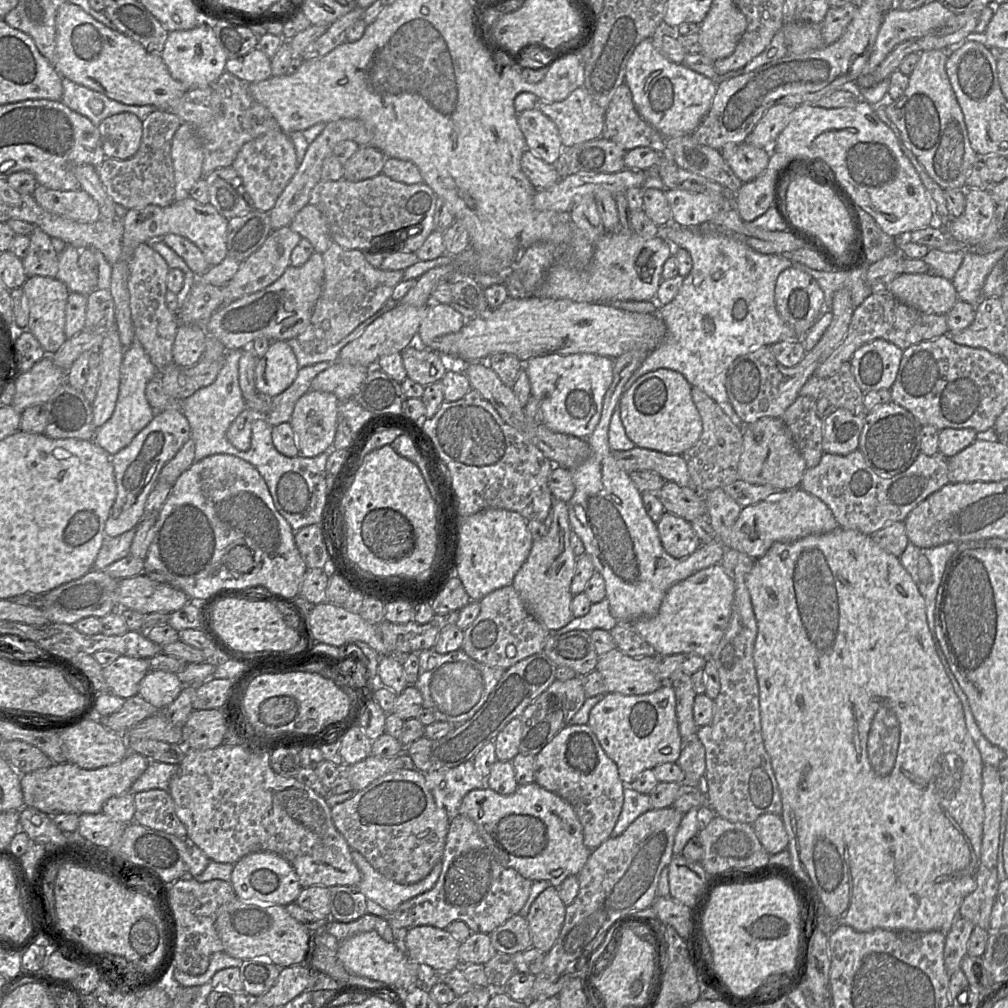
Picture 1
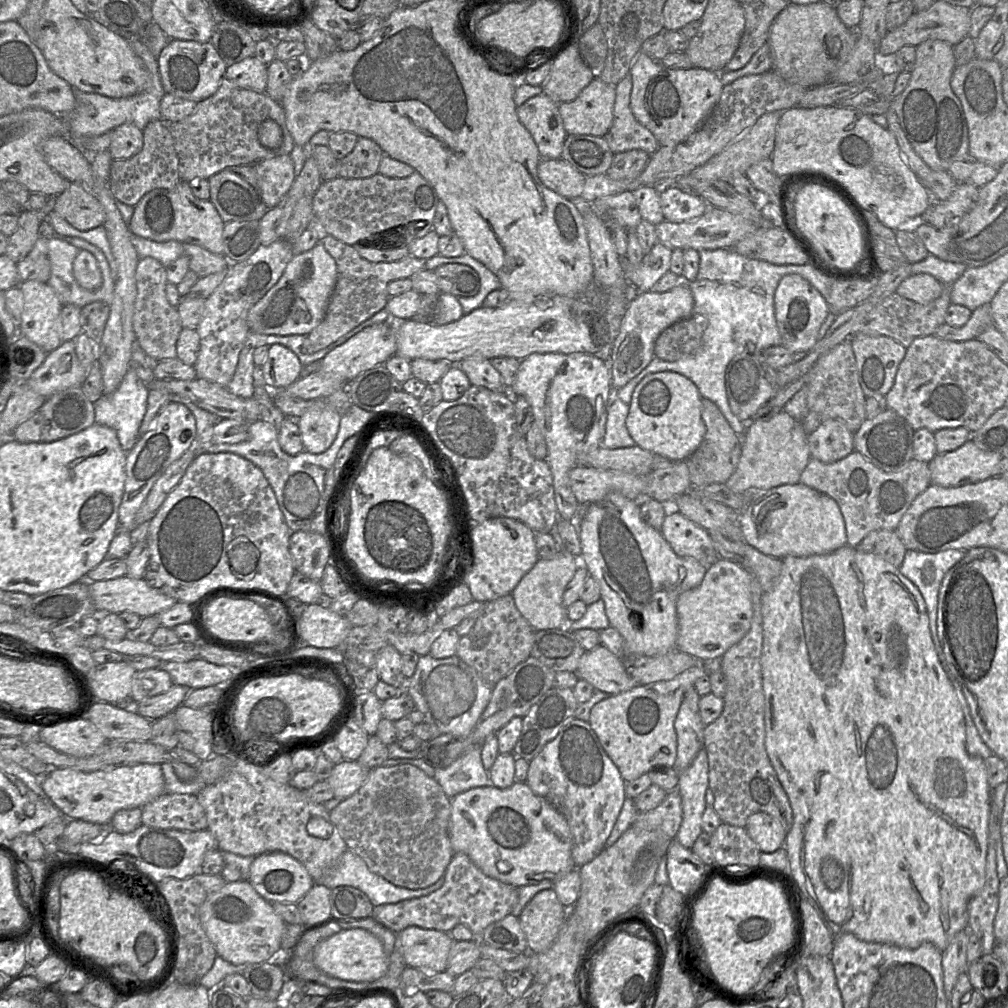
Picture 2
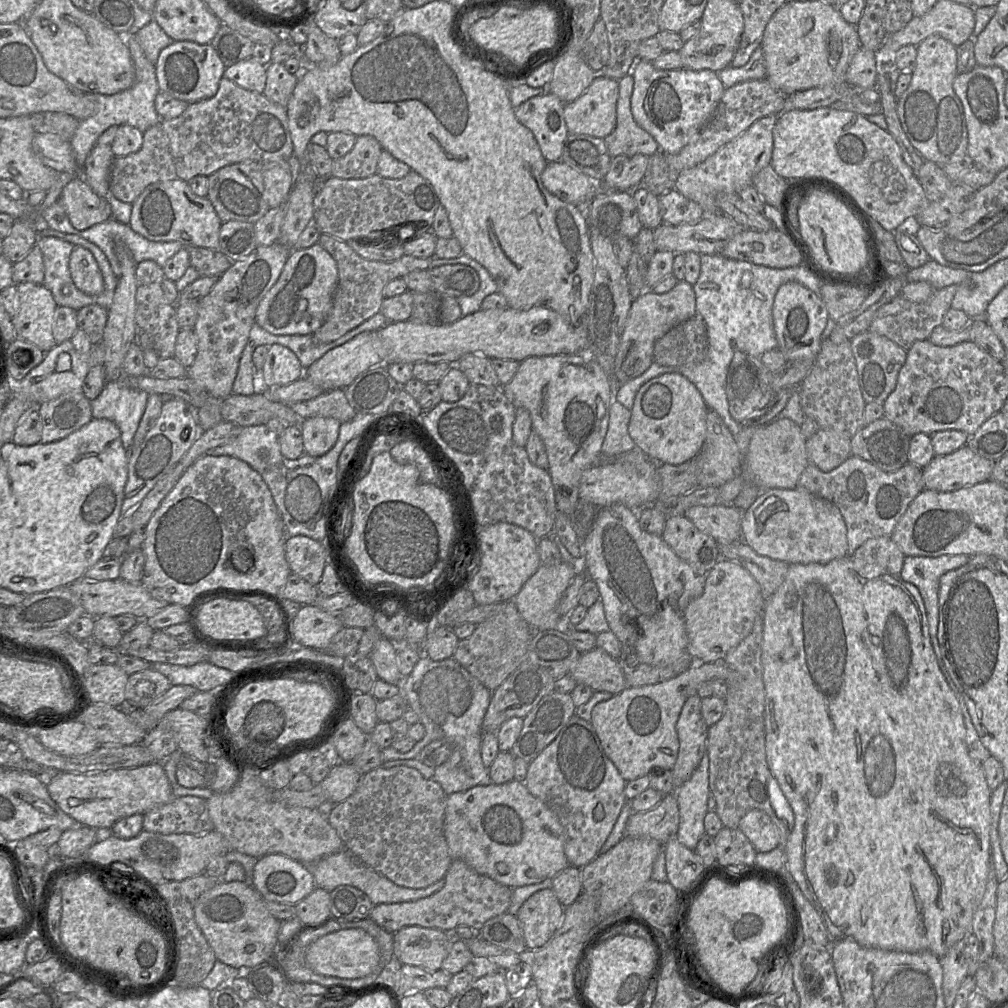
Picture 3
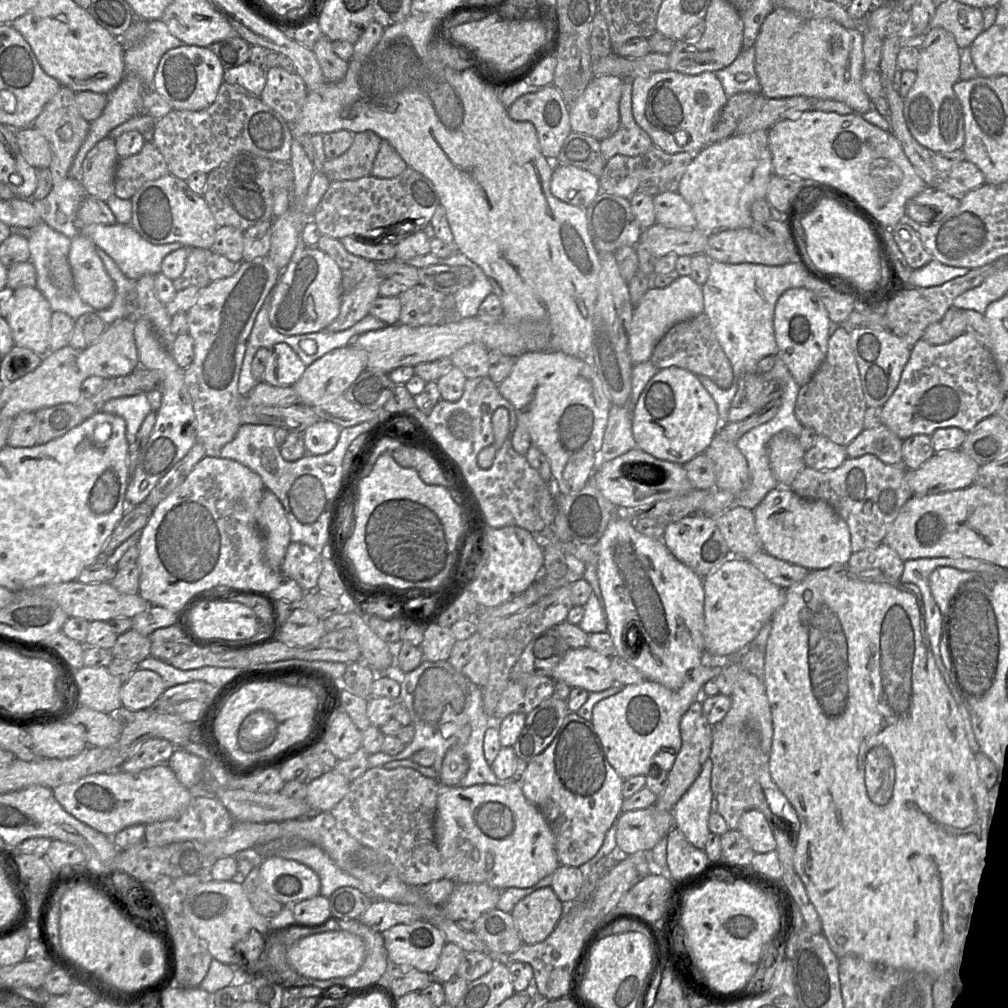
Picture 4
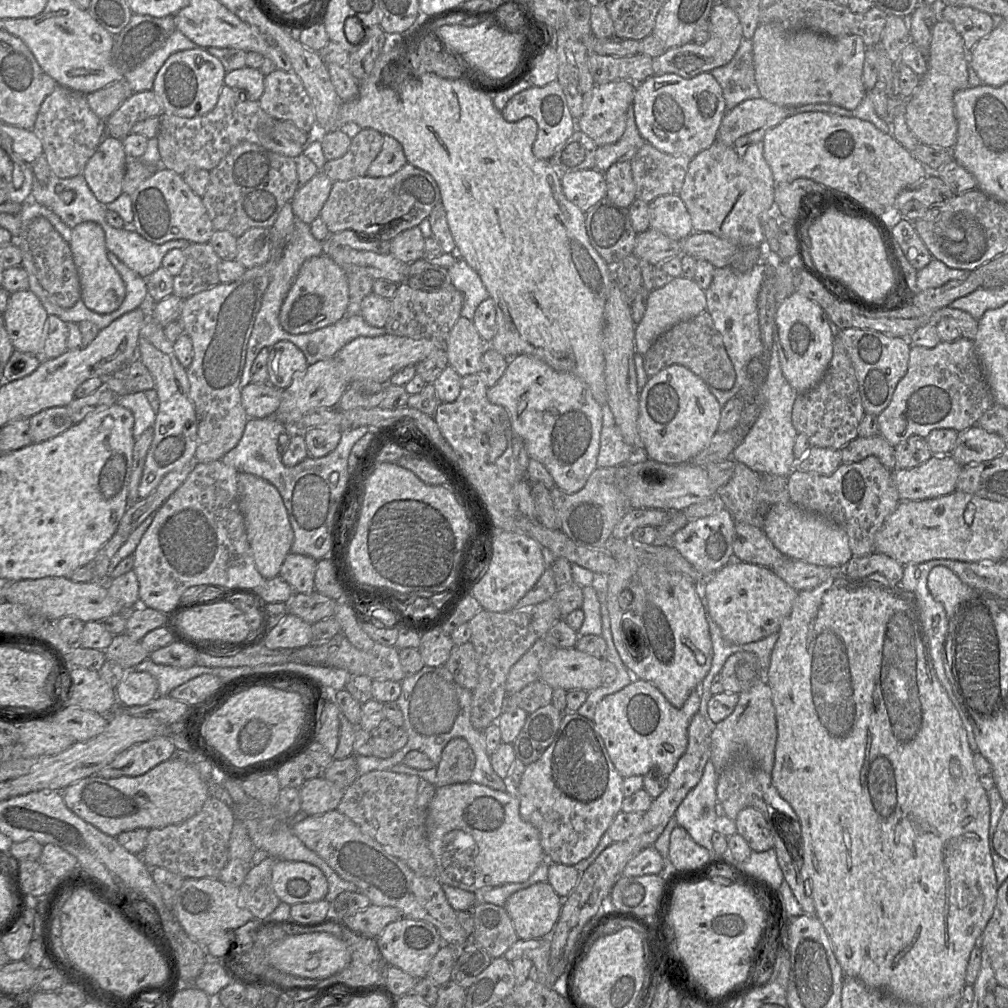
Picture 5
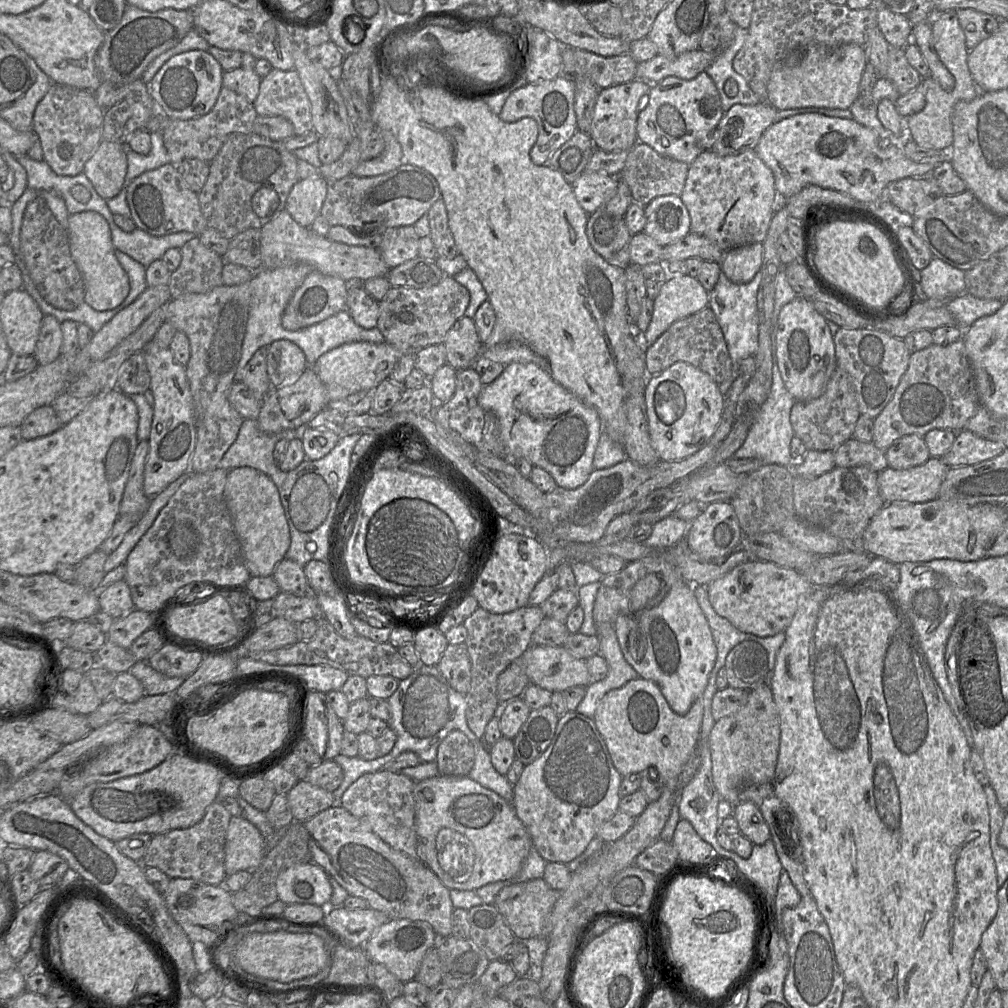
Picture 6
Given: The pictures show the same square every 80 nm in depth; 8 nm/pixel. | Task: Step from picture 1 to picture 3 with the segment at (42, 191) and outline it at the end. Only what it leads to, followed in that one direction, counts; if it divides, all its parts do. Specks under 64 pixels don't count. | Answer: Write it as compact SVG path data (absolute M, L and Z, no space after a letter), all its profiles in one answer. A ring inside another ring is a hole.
M82 176L66 183L57 201L63 206L71 225L78 230L112 218L107 200L95 194Z

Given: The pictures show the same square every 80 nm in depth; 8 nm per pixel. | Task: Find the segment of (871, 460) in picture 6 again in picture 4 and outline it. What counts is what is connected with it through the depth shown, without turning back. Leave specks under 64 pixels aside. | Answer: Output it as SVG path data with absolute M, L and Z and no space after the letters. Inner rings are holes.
M886 425L864 429L847 446L847 455L857 458L864 454L875 455L883 463L889 465L902 464L903 441Z

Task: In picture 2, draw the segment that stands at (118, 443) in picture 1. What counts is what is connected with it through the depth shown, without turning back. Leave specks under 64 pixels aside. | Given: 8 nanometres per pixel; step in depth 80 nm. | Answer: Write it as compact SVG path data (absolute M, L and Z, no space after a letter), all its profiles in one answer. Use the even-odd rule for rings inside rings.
M130 366L118 388L93 403L95 423L115 430L125 452L129 452L140 437L147 399L148 387Z

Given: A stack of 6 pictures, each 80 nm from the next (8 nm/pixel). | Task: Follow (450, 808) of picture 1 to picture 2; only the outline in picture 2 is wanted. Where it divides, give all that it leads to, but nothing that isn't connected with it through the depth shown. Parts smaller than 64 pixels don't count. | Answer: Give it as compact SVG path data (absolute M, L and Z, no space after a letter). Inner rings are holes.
M481 748L471 750L446 768L435 769L432 778L450 799L471 788L491 785L482 764Z

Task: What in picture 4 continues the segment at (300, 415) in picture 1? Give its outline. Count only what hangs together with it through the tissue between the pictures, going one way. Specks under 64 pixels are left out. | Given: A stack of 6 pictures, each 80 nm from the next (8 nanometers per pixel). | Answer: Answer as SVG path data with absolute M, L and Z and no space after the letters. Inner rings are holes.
M319 420L304 430L303 439L307 454L322 455L337 444L341 427L333 422Z

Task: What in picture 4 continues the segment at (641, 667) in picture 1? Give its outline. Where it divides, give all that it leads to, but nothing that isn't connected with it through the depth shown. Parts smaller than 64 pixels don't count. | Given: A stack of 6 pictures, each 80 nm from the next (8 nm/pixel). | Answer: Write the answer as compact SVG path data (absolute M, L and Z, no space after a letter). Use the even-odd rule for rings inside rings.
M589 647L570 648L554 668L551 678L589 693L604 691L615 684L610 658Z

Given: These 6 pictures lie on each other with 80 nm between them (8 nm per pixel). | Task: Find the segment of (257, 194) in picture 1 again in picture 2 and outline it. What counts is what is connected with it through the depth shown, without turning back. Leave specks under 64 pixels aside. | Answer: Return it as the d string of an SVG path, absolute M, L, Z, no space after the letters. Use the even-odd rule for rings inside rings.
M280 155L253 164L261 199L267 208L275 207L290 189L294 179L294 164L290 155Z

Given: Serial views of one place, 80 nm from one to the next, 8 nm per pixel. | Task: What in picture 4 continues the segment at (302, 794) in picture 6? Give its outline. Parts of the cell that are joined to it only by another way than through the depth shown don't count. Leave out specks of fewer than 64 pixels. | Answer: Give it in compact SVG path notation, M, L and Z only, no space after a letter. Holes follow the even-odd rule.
M327 770L319 778L307 783L306 801L320 812L330 812L347 794L350 782L336 770Z

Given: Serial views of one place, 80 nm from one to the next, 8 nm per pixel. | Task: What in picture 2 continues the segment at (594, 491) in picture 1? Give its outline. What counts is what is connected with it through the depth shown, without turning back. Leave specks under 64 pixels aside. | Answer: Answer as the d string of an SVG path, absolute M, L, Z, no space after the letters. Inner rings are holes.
M684 282L665 293L641 292L630 302L609 356L614 392L623 388L650 364L655 357L655 343L660 334L677 322L690 318L693 308L693 294ZM616 491L599 501L581 504L579 538L584 566L600 585L610 626L623 637L626 654L656 656L676 650L677 599L683 592L699 586L707 569L693 557L677 556L661 532L643 521L641 508L635 501Z

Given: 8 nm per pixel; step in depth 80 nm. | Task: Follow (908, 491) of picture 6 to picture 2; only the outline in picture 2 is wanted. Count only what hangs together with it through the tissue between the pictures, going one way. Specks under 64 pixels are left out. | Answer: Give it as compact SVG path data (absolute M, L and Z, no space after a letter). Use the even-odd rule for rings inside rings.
M970 439L955 451L937 454L928 463L931 482L942 487L960 487L1001 476L1003 456L979 449Z

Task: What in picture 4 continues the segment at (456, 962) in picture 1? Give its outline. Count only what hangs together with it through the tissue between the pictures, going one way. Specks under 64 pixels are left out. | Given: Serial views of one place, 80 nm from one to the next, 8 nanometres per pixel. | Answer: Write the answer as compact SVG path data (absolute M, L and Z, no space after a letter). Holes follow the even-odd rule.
M425 919L394 925L385 932L382 932L382 935L391 964L410 966L429 974L436 969L441 951L447 943L443 933Z

